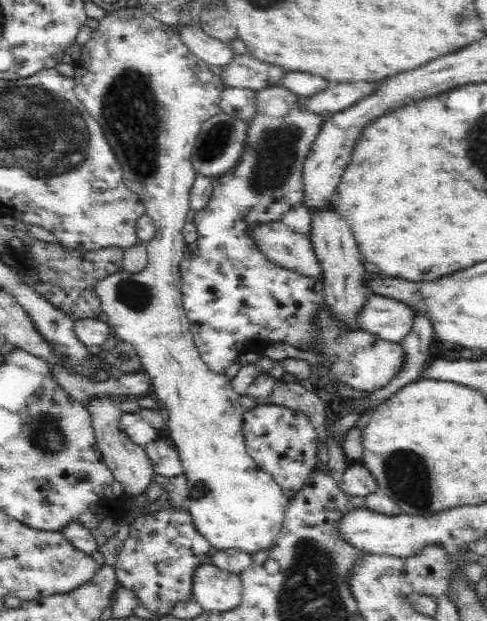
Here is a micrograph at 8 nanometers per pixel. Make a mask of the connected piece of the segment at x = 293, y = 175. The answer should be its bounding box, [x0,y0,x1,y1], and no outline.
[180,85,333,374]

